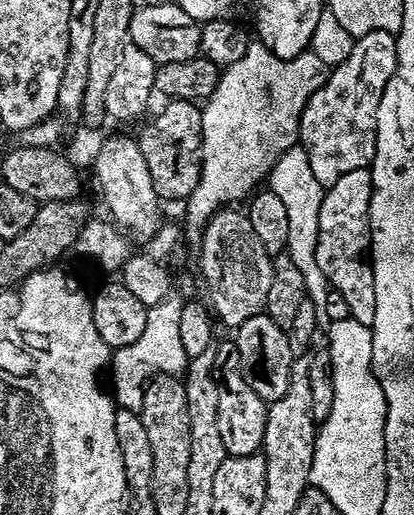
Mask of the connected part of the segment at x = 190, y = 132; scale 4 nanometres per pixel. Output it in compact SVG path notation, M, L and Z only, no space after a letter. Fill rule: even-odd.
M168 100L156 114L156 119L138 134L140 151L150 168L156 194L172 202L188 199L199 182L203 168L203 130L201 107L186 100Z

